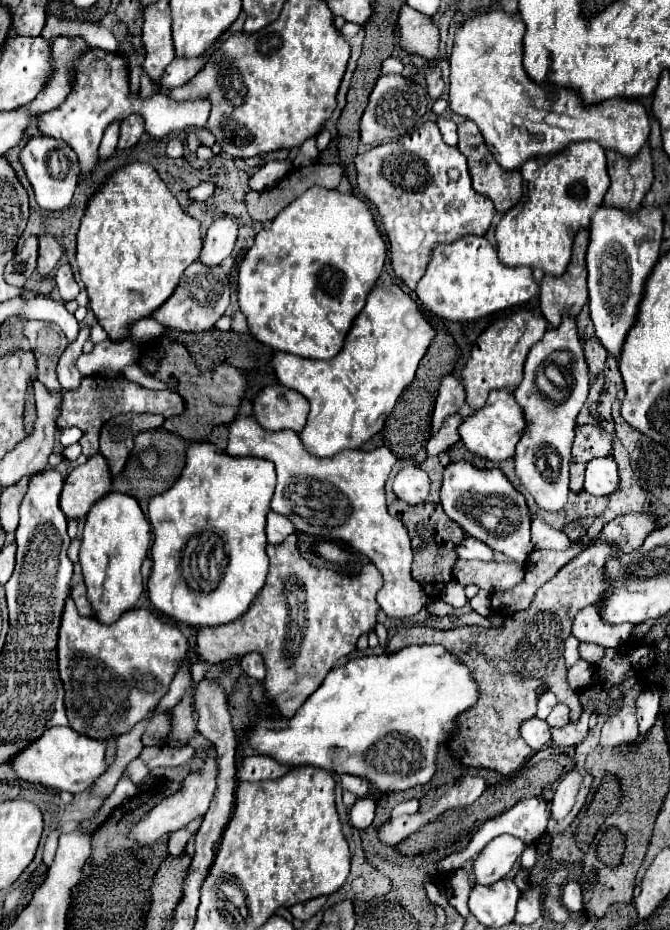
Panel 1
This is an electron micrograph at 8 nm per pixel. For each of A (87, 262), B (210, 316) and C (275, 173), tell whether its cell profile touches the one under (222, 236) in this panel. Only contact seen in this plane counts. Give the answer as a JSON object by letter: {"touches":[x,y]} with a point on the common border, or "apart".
{"A":{"touches":[201,248]},"B":{"touches":[208,265]},"C":"apart"}

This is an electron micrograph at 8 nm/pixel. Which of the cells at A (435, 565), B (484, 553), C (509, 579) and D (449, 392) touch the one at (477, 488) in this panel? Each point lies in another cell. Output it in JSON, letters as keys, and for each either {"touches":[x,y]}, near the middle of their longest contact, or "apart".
{"A":{"touches":[452,519]},"B":{"touches":[481,541]},"C":{"touches":[515,562]},"D":"apart"}

